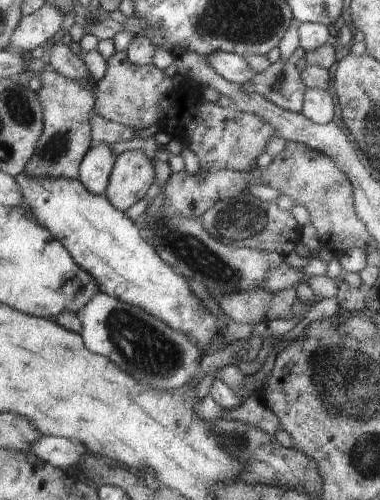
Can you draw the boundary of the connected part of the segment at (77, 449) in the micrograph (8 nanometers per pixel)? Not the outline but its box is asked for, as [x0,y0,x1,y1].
[30,435,89,470]

